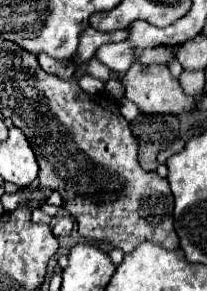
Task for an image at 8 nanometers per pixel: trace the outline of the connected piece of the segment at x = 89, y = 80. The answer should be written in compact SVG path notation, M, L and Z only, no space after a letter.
M83 75L83 77L79 79L79 85L81 85L81 89L85 89L87 93L99 93L99 91L105 89L105 83L99 81L99 79L95 79L95 77L91 77L91 75Z

